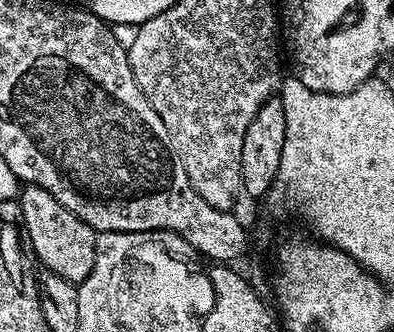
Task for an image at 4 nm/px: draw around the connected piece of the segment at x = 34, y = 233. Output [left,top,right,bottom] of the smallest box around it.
[17,186,96,285]

